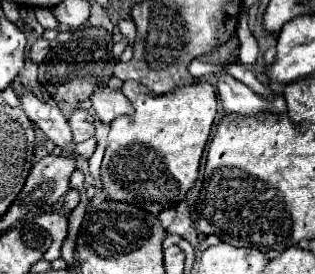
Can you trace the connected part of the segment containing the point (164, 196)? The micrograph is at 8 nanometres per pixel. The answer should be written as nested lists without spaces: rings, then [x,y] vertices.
[[[126,81],[122,93],[134,105],[134,113],[120,115],[110,123],[100,187],[108,201],[136,205],[160,215],[164,209],[176,207],[198,177],[200,157],[216,117],[216,89],[200,81],[166,95],[154,95],[140,83]]]

